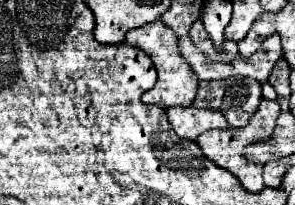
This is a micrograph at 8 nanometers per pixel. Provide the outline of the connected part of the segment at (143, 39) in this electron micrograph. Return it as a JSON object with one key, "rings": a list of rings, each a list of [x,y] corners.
{"rings":[[[151,21],[151,23],[147,23],[147,25],[139,27],[139,29],[129,31],[125,43],[143,49],[153,59],[153,65],[155,65],[155,69],[159,73],[155,87],[143,95],[143,99],[141,99],[143,103],[159,105],[163,109],[169,109],[169,107],[191,107],[193,105],[193,101],[197,97],[199,79],[193,73],[193,69],[189,67],[189,63],[177,51],[177,35],[175,35],[173,29],[169,29],[163,21]]]}

